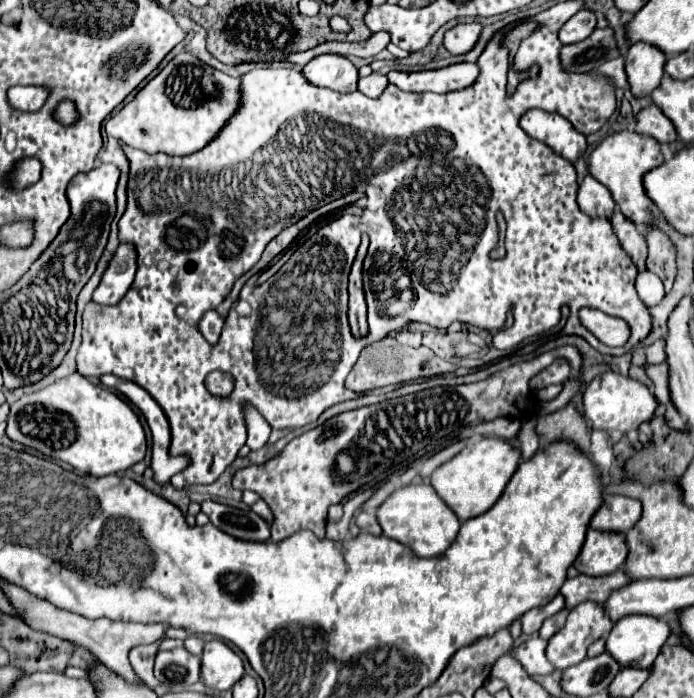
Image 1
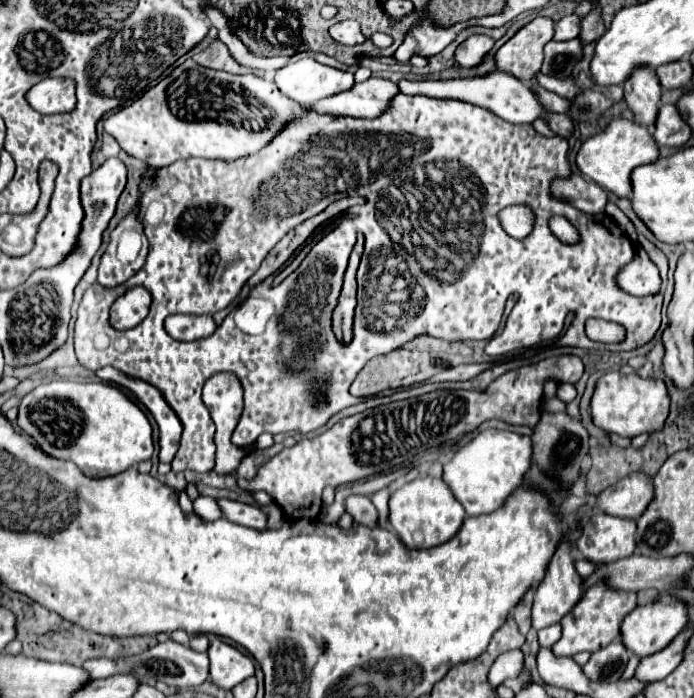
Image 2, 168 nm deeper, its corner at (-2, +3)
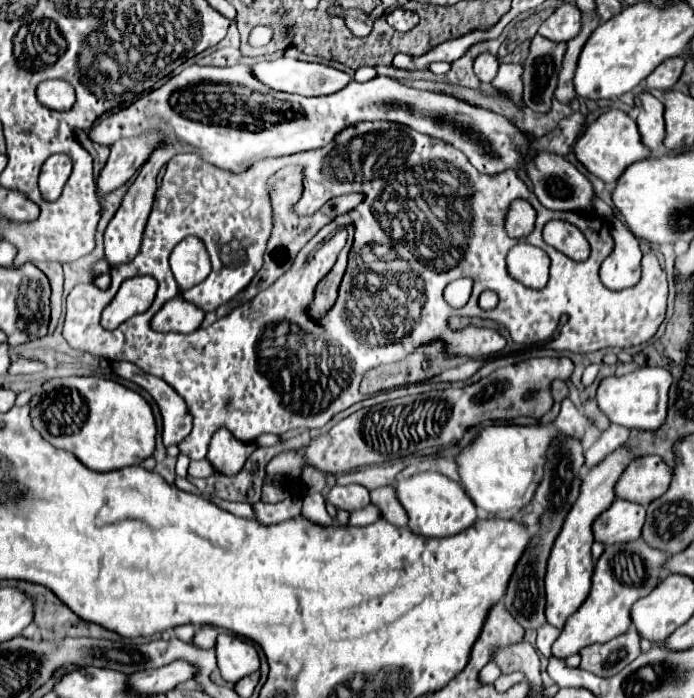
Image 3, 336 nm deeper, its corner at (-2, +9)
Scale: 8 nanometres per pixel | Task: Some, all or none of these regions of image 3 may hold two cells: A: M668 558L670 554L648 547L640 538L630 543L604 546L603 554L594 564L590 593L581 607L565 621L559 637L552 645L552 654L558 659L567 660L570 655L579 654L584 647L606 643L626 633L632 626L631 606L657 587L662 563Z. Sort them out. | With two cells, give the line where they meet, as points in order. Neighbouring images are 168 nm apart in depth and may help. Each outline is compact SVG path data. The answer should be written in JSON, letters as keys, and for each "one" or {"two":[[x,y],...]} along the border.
{"A":"one"}

